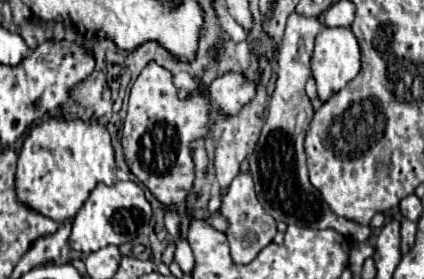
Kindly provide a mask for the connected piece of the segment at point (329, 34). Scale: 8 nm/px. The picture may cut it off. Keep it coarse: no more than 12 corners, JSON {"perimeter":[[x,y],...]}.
{"perimeter":[[324,27],[312,53],[322,101],[360,71],[360,47],[348,27]]}

